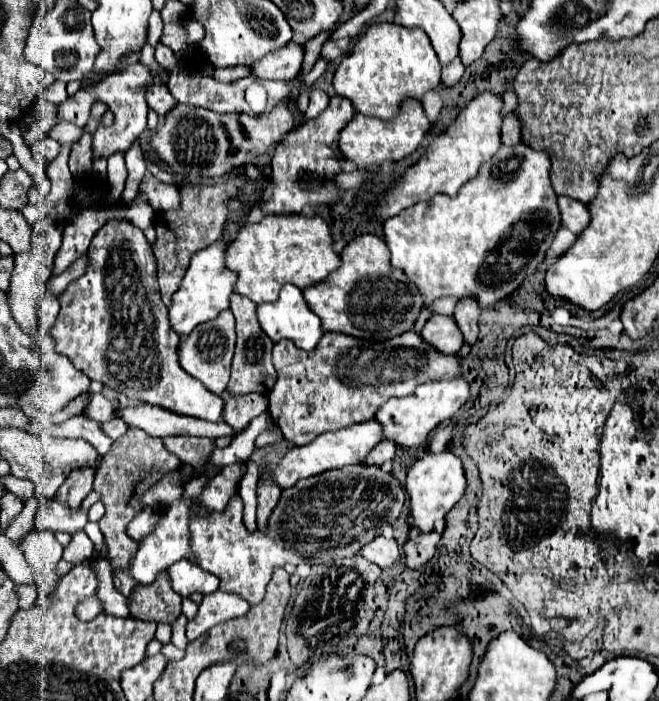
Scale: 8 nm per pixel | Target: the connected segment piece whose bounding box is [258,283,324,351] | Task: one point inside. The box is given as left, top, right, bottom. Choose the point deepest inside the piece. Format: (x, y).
(290, 318)

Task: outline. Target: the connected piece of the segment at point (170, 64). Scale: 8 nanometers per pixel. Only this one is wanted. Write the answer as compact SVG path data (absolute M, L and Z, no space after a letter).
M158 43L156 49L154 49L154 57L156 61L166 69L166 71L172 71L176 67L176 59L174 59L174 53L172 49L168 49L164 43Z

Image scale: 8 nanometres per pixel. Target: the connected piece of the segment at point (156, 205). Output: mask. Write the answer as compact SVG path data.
M146 173L144 179L140 181L140 189L148 195L148 203L152 205L152 209L156 213L180 209L180 193L178 193L176 185L162 183L156 177L152 177L150 173Z

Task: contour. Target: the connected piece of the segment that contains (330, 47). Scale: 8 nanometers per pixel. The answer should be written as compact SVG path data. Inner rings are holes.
M346 37L346 39L340 39L340 41L336 41L336 43L324 43L322 45L322 57L324 59L330 59L330 61L334 61L334 59L340 59L340 57L344 57L346 53L348 53L348 49L350 49L350 37Z

